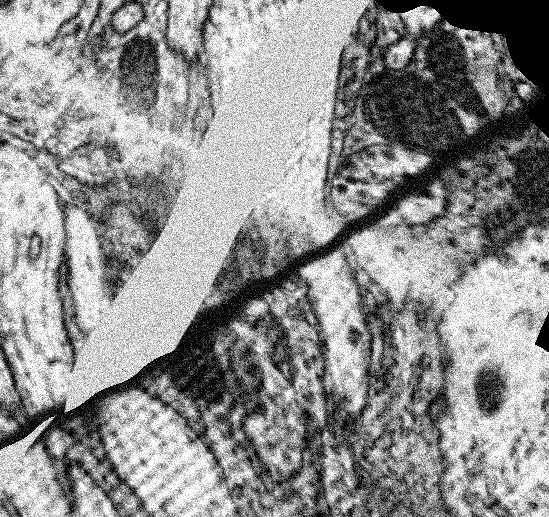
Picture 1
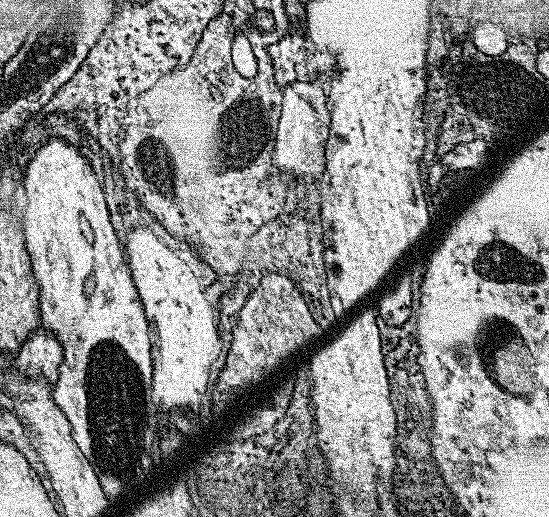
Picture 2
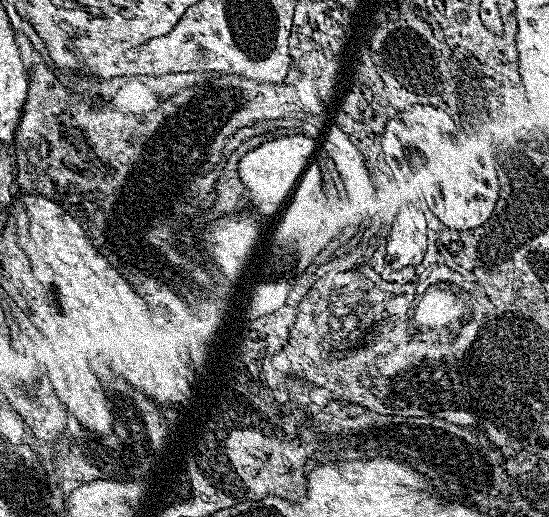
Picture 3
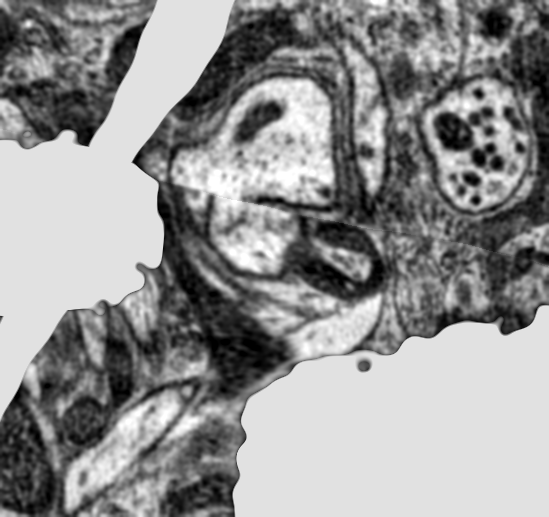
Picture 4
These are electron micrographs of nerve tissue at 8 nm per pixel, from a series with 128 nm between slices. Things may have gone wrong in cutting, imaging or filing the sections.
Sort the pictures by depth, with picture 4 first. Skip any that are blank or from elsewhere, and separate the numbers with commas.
4, 3, 1, 2

